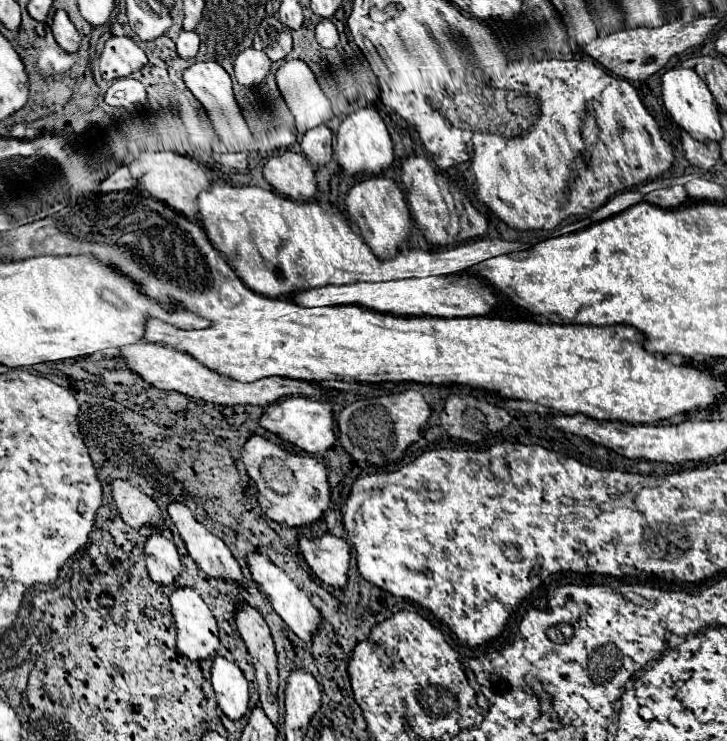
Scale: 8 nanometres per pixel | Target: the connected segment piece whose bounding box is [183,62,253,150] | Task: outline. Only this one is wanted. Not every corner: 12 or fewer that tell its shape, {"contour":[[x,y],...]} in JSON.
{"contour":[[195,62],[183,82],[229,150],[253,138],[217,62]]}

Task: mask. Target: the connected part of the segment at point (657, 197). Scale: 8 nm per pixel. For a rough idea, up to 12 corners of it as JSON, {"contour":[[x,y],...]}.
{"contour":[[685,186],[649,192],[647,202],[661,208],[677,208],[689,202]]}

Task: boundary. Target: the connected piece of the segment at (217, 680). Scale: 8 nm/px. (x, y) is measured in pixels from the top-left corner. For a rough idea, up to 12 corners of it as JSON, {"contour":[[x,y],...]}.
{"contour":[[213,658],[211,686],[227,718],[249,710],[249,682],[231,660]]}

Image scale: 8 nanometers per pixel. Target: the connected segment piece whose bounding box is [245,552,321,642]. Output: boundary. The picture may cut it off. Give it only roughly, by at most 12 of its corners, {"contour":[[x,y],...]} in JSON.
{"contour":[[265,554],[247,568],[273,610],[301,640],[321,626],[319,610]]}

